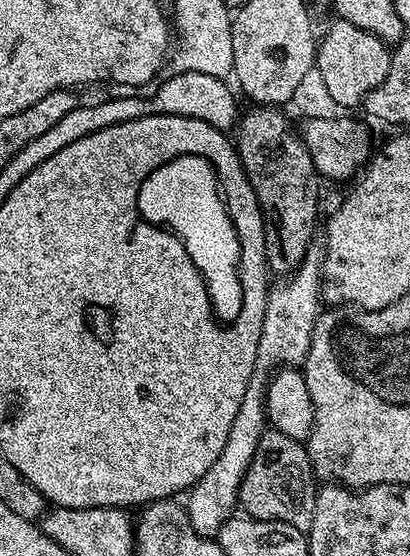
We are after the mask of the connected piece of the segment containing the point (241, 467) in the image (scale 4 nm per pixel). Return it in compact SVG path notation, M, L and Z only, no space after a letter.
M312 246L305 254L298 270L290 273L279 285L273 287L267 293L265 301L265 322L261 326L261 342L257 346L257 362L255 373L249 378L249 386L245 386L245 398L241 398L241 410L235 412L233 426L229 426L225 446L219 448L217 462L209 466L209 470L203 473L200 480L195 481L189 489L189 495L185 500L187 517L195 532L208 538L214 537L220 526L225 521L236 515L239 504L239 487L245 478L245 470L249 470L249 462L253 462L253 454L257 454L257 446L261 442L263 433L268 431L267 422L267 381L269 377L281 368L299 368L309 354L309 346L313 338L315 324L319 320L321 311L321 281L323 279L323 250L322 247Z

